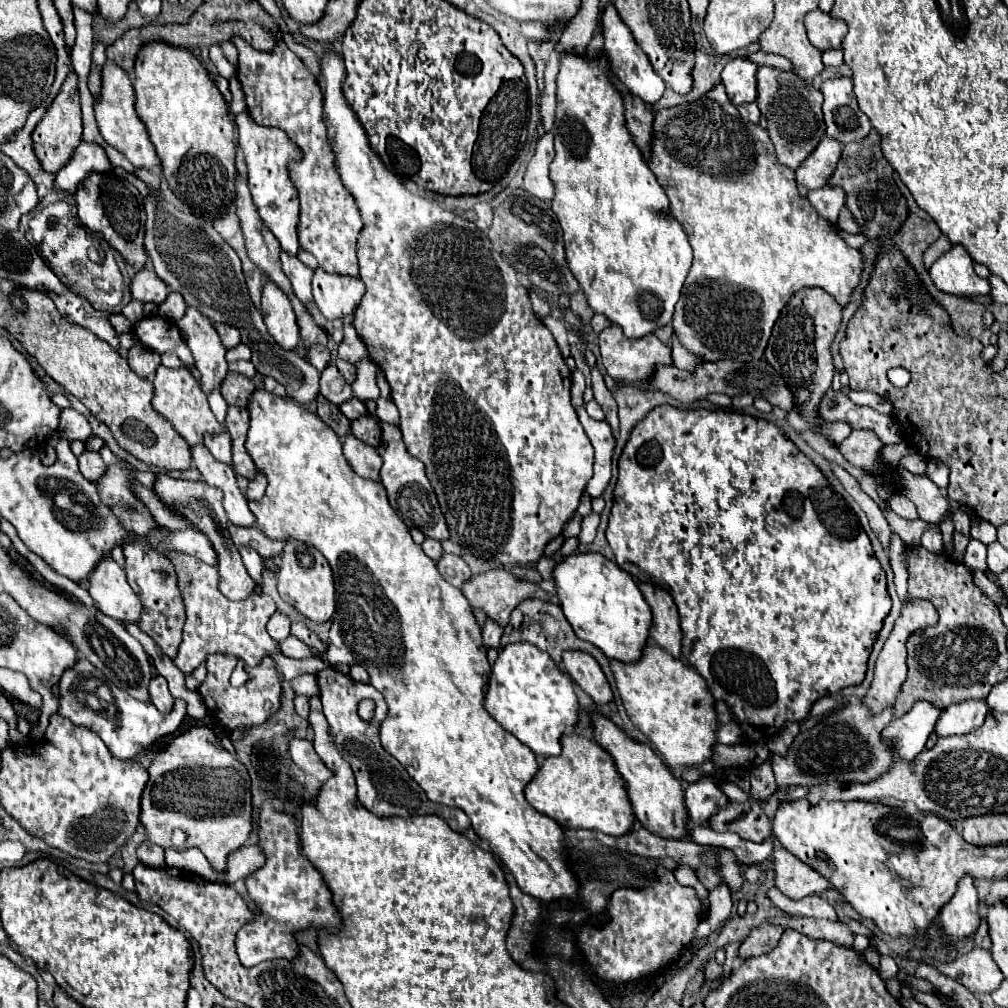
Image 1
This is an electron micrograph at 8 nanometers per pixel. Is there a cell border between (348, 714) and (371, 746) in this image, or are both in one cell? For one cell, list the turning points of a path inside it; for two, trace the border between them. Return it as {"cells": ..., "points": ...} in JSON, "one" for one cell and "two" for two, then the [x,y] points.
{"cells":"one","points":[[354,730]]}

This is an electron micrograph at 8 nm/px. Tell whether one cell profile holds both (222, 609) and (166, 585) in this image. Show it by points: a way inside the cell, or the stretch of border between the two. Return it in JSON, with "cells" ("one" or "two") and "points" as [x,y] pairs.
{"cells":"two","points":[[161,551],[161,555],[171,560],[171,563],[174,565],[177,587],[180,591],[186,613],[182,643],[180,644],[177,656],[173,659]]}

